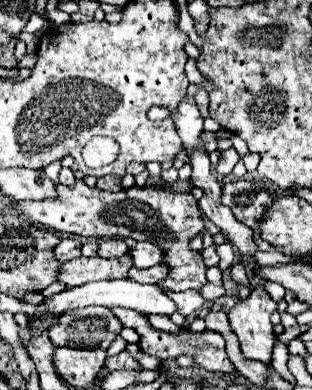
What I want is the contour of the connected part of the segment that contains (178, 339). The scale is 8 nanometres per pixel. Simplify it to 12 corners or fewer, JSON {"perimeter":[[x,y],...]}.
{"perimeter":[[137,311],[111,313],[139,333],[141,351],[165,359],[189,355],[207,371],[231,373],[215,331],[163,333]]}

